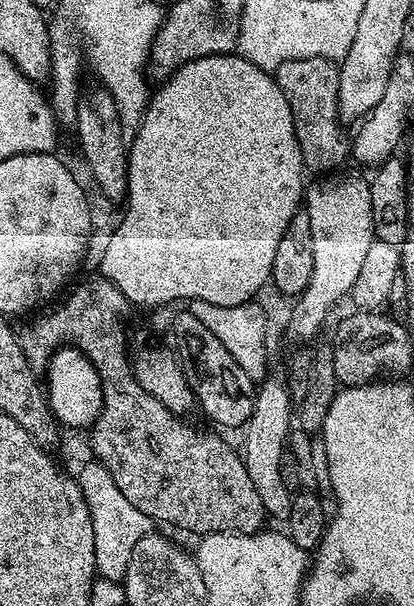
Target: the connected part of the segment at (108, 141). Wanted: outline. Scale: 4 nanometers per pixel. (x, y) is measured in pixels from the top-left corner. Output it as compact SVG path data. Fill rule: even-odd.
M95 89L89 95L81 94L76 101L76 139L80 142L80 151L88 162L88 171L100 191L108 199L123 200L128 194L128 147L122 137L118 109L110 93Z

